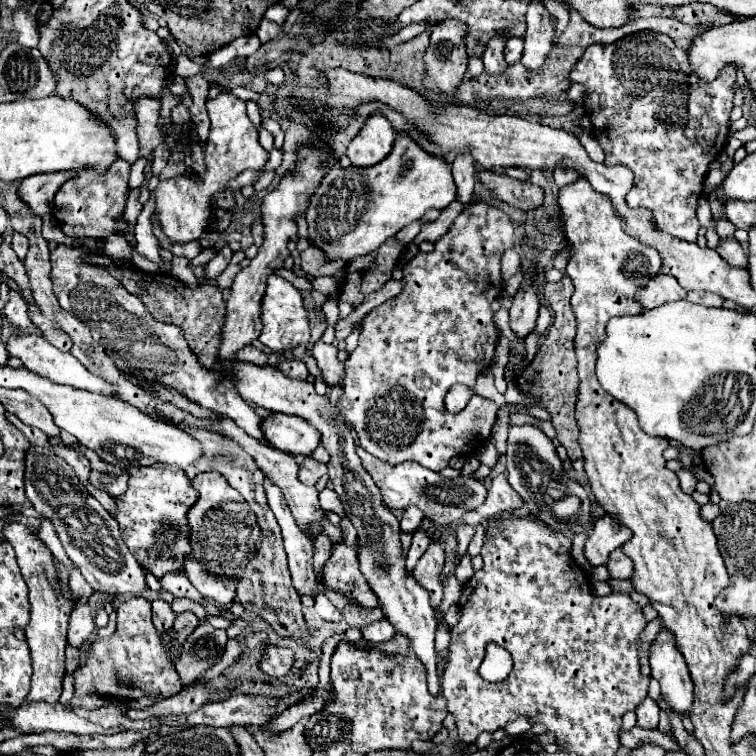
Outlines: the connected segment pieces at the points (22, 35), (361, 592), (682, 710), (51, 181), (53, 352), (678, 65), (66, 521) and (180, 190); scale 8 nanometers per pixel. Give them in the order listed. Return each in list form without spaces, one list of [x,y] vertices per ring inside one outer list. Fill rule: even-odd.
[[[16,10],[14,12],[14,26],[18,30],[18,42],[24,46],[38,46],[38,26],[36,20],[26,12],[26,10]]]
[[[342,516],[340,528],[344,532],[344,544],[336,546],[336,556],[330,556],[318,574],[318,580],[324,588],[344,594],[354,604],[360,604],[360,608],[376,608],[376,594],[364,580],[356,560],[356,548],[352,548],[352,544],[356,544],[356,530],[348,516]]]
[[[664,624],[660,626],[660,632],[652,644],[650,668],[652,678],[660,682],[662,696],[672,710],[680,716],[688,714],[694,700],[694,684],[690,680],[686,660],[674,642],[674,634]]]
[[[56,172],[56,176],[30,176],[28,180],[20,182],[18,196],[32,212],[36,212],[38,216],[46,216],[52,212],[50,204],[54,200],[54,194],[72,176],[76,176],[76,172]]]
[[[12,334],[6,342],[6,350],[10,356],[16,356],[22,360],[22,364],[30,370],[36,372],[40,376],[50,378],[56,384],[68,384],[80,390],[88,390],[88,392],[96,392],[96,394],[112,394],[112,386],[106,384],[104,380],[100,380],[98,376],[92,376],[72,354],[64,354],[58,348],[54,348],[48,340],[44,340],[40,334]]]
[[[638,32],[616,44],[592,44],[570,78],[588,88],[584,108],[594,126],[592,134],[606,152],[604,164],[622,164],[634,172],[634,186],[626,194],[628,208],[646,208],[654,212],[654,222],[662,232],[696,242],[700,230],[696,208],[702,184],[710,162],[720,156],[730,136],[732,86],[736,82],[734,68],[724,68],[712,84],[700,84],[688,68],[688,56],[684,56],[684,50],[678,48],[672,38],[658,32]]]
[[[30,448],[26,456],[26,496],[38,514],[46,516],[76,566],[86,566],[86,580],[96,592],[134,592],[148,588],[144,570],[120,538],[116,520],[80,484],[74,470],[48,448]]]
[[[222,92],[216,98],[206,100],[206,110],[210,119],[210,140],[204,146],[204,156],[208,166],[206,172],[200,174],[198,182],[190,180],[188,176],[178,176],[158,184],[158,196],[156,196],[158,220],[162,232],[172,244],[186,244],[198,240],[200,234],[208,230],[208,220],[212,214],[210,198],[218,190],[224,190],[228,180],[236,178],[242,170],[248,170],[252,166],[262,166],[252,168],[261,171],[268,162],[268,152],[260,146],[258,132],[246,116],[244,100],[236,98],[230,92]]]

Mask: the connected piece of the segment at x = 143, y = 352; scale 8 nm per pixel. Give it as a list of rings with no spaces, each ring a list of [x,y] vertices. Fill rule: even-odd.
[[[52,248],[50,262],[54,292],[60,306],[70,310],[90,328],[92,338],[104,346],[106,354],[114,360],[114,364],[124,374],[136,374],[144,376],[146,380],[162,382],[188,396],[202,408],[232,418],[246,434],[268,444],[260,428],[260,416],[236,392],[236,386],[230,380],[220,380],[220,376],[216,376],[216,370],[202,368],[202,364],[194,358],[194,352],[188,348],[180,328],[154,320],[154,316],[144,308],[144,304],[136,296],[132,296],[116,278],[112,278],[102,266],[86,264],[84,258],[88,254],[90,252],[86,248]]]

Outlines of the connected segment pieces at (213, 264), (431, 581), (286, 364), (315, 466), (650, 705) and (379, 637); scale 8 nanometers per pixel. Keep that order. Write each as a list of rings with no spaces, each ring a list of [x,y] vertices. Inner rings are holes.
[[[224,246],[224,248],[208,262],[208,266],[206,266],[206,278],[208,278],[208,280],[214,280],[218,274],[222,274],[222,272],[226,270],[226,266],[230,264],[232,254],[234,254],[234,252],[232,252],[228,246]]]
[[[432,542],[424,556],[418,560],[418,566],[414,568],[414,580],[428,590],[430,594],[430,604],[432,608],[438,608],[442,600],[442,582],[440,574],[446,562],[446,554],[440,542]]]
[[[282,356],[282,360],[280,360],[280,370],[282,370],[282,372],[288,372],[288,376],[296,376],[296,378],[306,378],[306,376],[308,376],[308,370],[306,370],[304,362],[300,362],[300,360],[296,360],[296,358],[286,360],[286,358]]]
[[[300,458],[298,462],[298,480],[306,486],[314,486],[322,476],[326,476],[326,464],[320,464],[316,460],[308,458]]]
[[[648,696],[644,702],[638,704],[636,714],[638,714],[638,722],[636,722],[638,728],[644,728],[644,730],[656,730],[660,708],[658,708],[658,704],[656,704],[650,696]]]
[[[378,620],[378,622],[372,622],[370,626],[366,626],[362,630],[362,636],[370,644],[382,644],[382,642],[388,642],[394,638],[394,630],[392,630],[392,624],[388,624],[388,620]]]

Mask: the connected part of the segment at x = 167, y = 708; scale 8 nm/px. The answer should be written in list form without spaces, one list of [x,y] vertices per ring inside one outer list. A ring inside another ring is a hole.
[[[196,684],[196,686],[190,686],[190,688],[182,690],[180,694],[174,694],[170,698],[166,698],[166,700],[156,702],[154,706],[150,706],[146,710],[130,710],[128,708],[126,716],[130,720],[146,720],[146,718],[162,718],[162,716],[180,716],[180,714],[196,712],[208,700],[210,700],[210,694],[208,694],[206,684]]]

